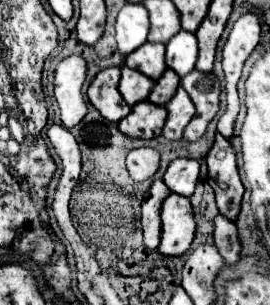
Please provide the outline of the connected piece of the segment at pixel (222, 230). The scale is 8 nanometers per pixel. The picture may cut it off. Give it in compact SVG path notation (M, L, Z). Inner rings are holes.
M218 215L218 219L214 219L214 243L228 265L238 261L240 241L238 241L236 223L232 219L224 215Z

